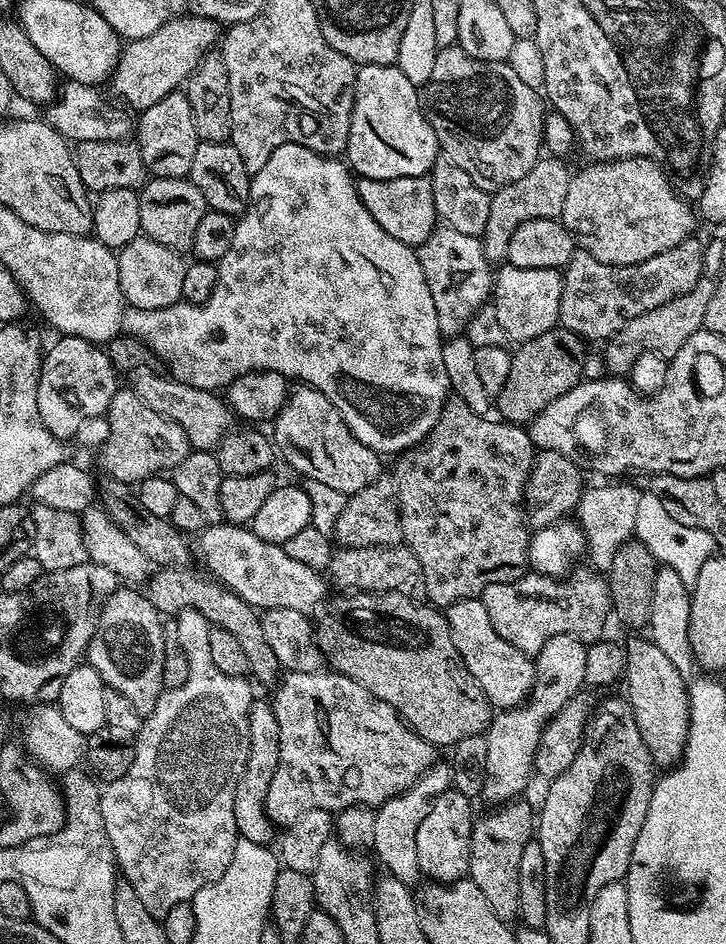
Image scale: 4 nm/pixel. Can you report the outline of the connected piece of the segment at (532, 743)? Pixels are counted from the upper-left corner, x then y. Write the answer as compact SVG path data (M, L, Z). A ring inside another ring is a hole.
M564 632L554 633L542 646L542 650L535 653L536 683L532 686L532 695L517 708L505 708L497 711L486 729L486 782L482 793L483 799L496 800L492 802L515 800L523 793L520 791L527 786L528 779L533 779L536 747L544 725L558 714L558 710L562 710L562 706L566 702L570 702L570 698L581 695L582 689L585 687L587 649L588 644L574 633Z

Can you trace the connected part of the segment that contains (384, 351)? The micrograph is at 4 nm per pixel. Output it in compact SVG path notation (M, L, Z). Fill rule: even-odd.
M283 144L278 146L278 150L274 150L274 154L270 154L270 158L266 158L266 166L254 173L251 181L248 207L236 220L234 242L216 264L218 282L214 286L214 294L210 294L210 298L206 298L206 302L201 304L181 302L162 310L129 307L124 314L123 331L150 346L150 350L160 359L161 365L167 369L172 379L186 382L186 386L220 390L242 374L277 372L326 394L326 398L330 398L330 402L346 422L350 434L354 434L354 438L358 438L362 446L370 446L370 450L381 454L403 454L408 449L415 448L430 434L444 405L448 403L450 378L446 378L446 366L442 362L444 340L438 326L438 310L434 310L434 294L430 294L430 286L426 286L426 274L422 274L422 262L416 257L413 245L398 242L398 238L390 238L390 234L386 234L386 230L382 230L382 226L374 222L374 214L370 214L370 210L366 210L366 206L362 206L358 198L353 173L343 159L324 156L306 146Z

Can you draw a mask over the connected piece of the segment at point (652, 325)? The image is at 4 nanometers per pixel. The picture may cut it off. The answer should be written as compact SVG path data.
M703 283L694 285L686 294L674 298L670 302L662 302L662 306L654 306L654 310L646 310L646 314L638 314L620 332L615 332L602 348L604 367L613 377L624 378L629 375L638 362L638 358L647 352L656 352L659 356L670 358L682 350L686 338L690 334L701 331L706 318L706 302L710 302L710 291Z

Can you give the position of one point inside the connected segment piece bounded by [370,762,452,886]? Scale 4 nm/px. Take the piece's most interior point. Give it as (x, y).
(395, 843)

